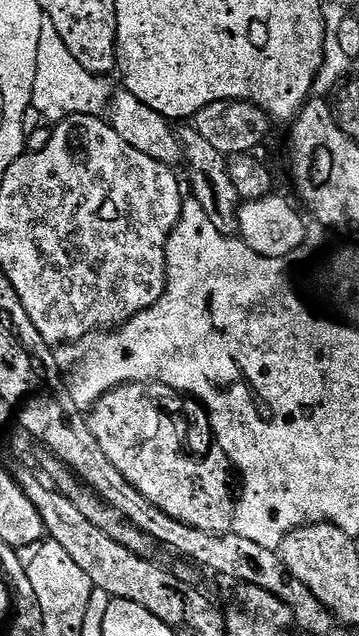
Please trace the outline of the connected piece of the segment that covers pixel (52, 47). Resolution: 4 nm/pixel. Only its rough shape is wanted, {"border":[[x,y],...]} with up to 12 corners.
{"border":[[42,18],[32,106],[45,121],[107,113],[114,85]]}

